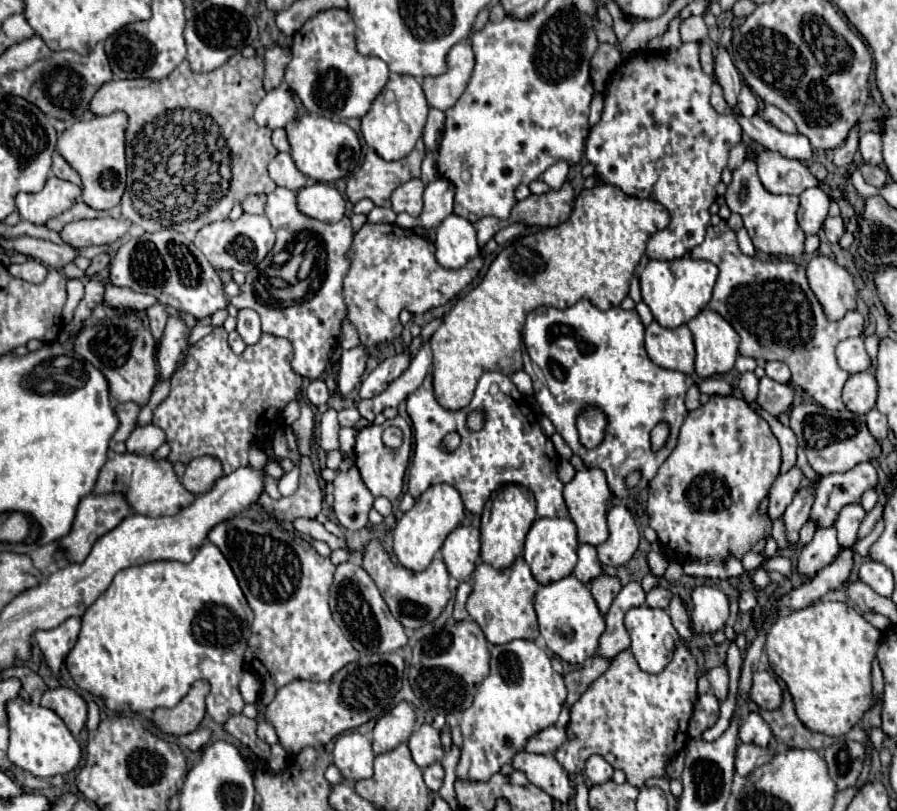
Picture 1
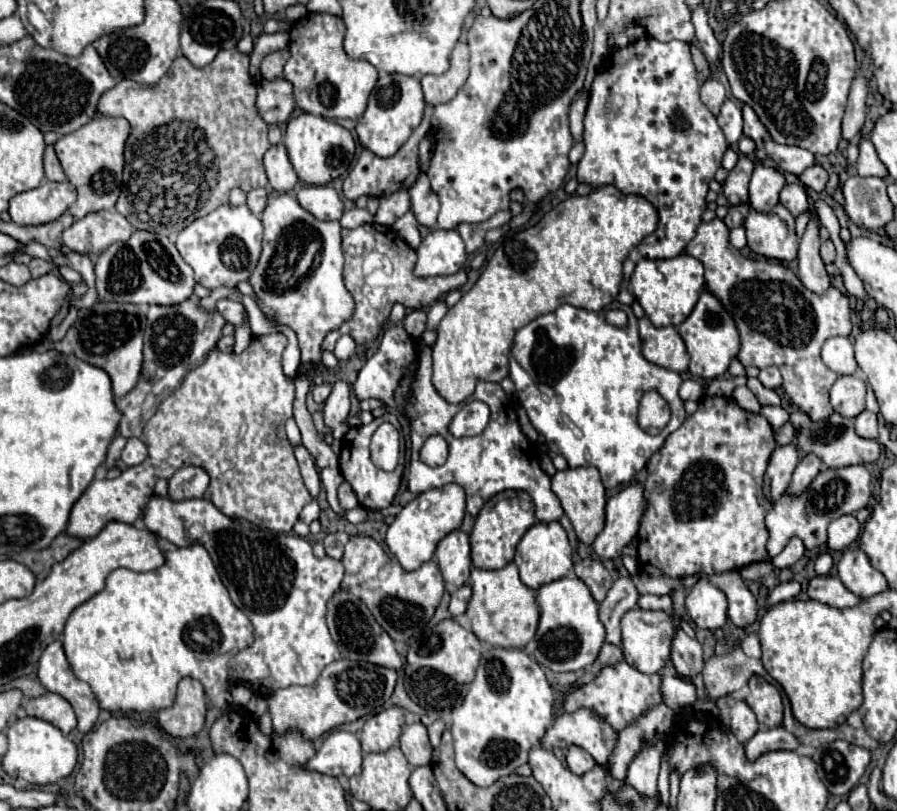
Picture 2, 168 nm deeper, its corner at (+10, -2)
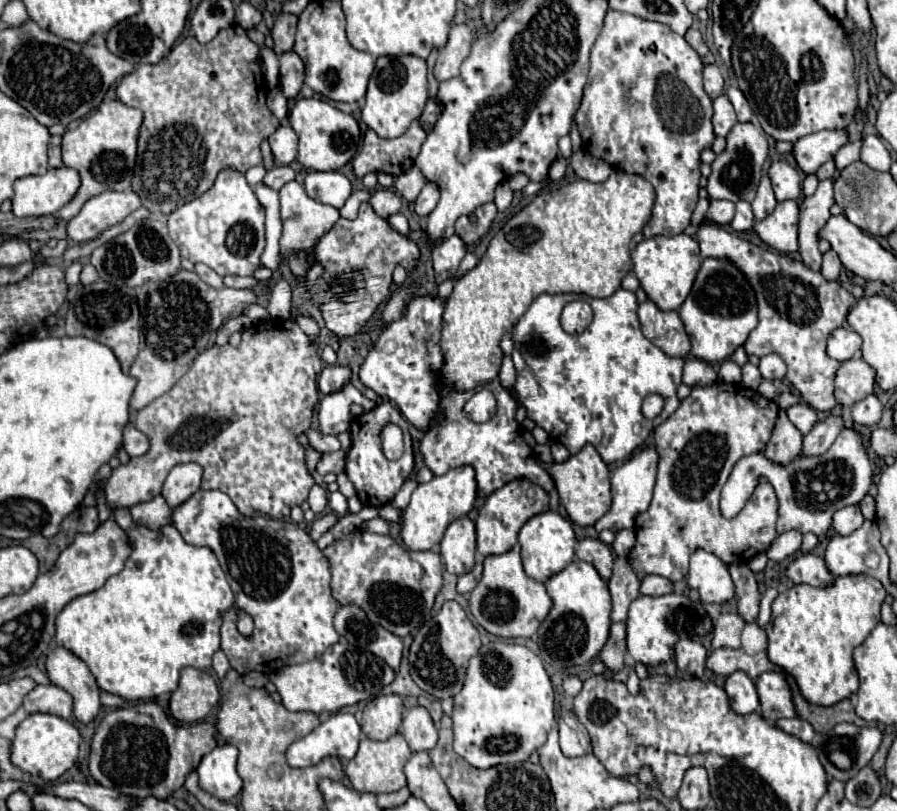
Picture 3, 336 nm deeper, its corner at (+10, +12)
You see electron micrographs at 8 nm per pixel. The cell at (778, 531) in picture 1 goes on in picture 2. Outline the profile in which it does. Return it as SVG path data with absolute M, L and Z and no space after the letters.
M850 465L842 469L822 469L808 491L800 497L790 497L788 493L782 495L778 503L771 505L765 516L766 529L768 529L768 543L766 543L766 559L770 563L788 543L790 537L800 537L806 549L814 551L826 543L826 527L832 519L848 513L856 513L858 509L866 507L870 501L870 471L864 465Z

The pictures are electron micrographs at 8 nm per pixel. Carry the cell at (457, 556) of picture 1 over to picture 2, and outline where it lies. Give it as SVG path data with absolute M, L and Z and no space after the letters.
M460 529L448 533L436 547L438 567L446 581L448 591L456 591L470 577L470 541L468 535Z

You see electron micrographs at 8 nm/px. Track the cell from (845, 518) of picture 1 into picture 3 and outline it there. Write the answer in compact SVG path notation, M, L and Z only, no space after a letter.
M850 505L850 507L834 513L834 523L832 525L834 525L838 535L850 535L862 525L862 521L864 521L864 517L862 517L860 509L856 505Z

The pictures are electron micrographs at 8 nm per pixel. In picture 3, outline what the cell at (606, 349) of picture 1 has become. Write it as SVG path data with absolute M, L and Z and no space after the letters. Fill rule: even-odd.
M618 289L608 299L592 299L586 295L540 295L532 301L528 311L520 317L514 327L514 347L522 353L528 368L528 375L538 381L540 391L514 391L516 401L526 409L528 419L532 419L538 427L542 427L552 441L562 443L572 455L578 453L586 443L592 443L596 451L602 455L606 463L624 461L638 449L652 429L670 417L678 407L676 389L680 381L680 369L684 367L684 359L676 359L660 351L652 341L642 335L640 321L638 321L638 301L632 291ZM572 299L588 301L594 309L594 319L580 335L570 335L560 325L560 313L564 305ZM650 393L658 393L664 397L666 407L662 409L660 417L646 419L642 415L642 401Z

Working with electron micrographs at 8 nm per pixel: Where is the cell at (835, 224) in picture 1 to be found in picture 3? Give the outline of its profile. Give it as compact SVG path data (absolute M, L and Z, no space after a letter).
M830 249L828 253L824 253L822 275L824 275L828 281L838 281L838 279L840 279L840 271L842 271L842 263L840 263L838 255Z

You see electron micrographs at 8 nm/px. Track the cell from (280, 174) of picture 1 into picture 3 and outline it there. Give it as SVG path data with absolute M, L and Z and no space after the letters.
M288 123L280 125L268 137L268 141L270 141L272 153L274 153L278 165L290 165L296 159L296 155L298 155L298 137L296 137L294 129Z

